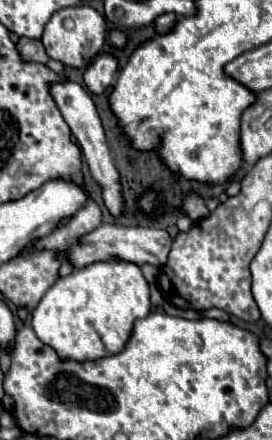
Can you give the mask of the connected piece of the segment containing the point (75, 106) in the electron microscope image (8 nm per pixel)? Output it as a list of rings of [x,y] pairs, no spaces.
[[[58,81],[58,83],[50,83],[50,95],[56,103],[56,107],[60,109],[64,121],[68,123],[72,135],[76,137],[82,153],[84,153],[84,159],[88,163],[88,169],[94,177],[94,181],[102,187],[104,191],[104,203],[108,207],[108,211],[112,215],[120,215],[122,213],[122,195],[120,195],[120,183],[118,183],[118,171],[114,167],[114,161],[112,161],[112,155],[110,155],[110,149],[106,145],[106,137],[104,137],[104,129],[102,129],[102,123],[100,123],[100,117],[96,113],[96,107],[90,99],[90,95],[78,85],[78,83],[72,83],[72,81]]]

